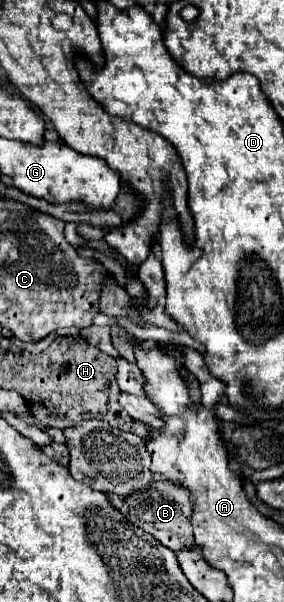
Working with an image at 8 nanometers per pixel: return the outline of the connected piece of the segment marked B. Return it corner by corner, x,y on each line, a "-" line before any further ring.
154,482
148,488
142,490
134,490
128,496
118,496
118,494
110,494
106,492
110,504
122,512
122,516
140,526
144,532
152,534
160,544
168,546
170,550
180,550
184,546
192,546
194,538
192,538
192,530
190,530
190,498
186,494
186,490
182,490
180,486
174,486
170,482

